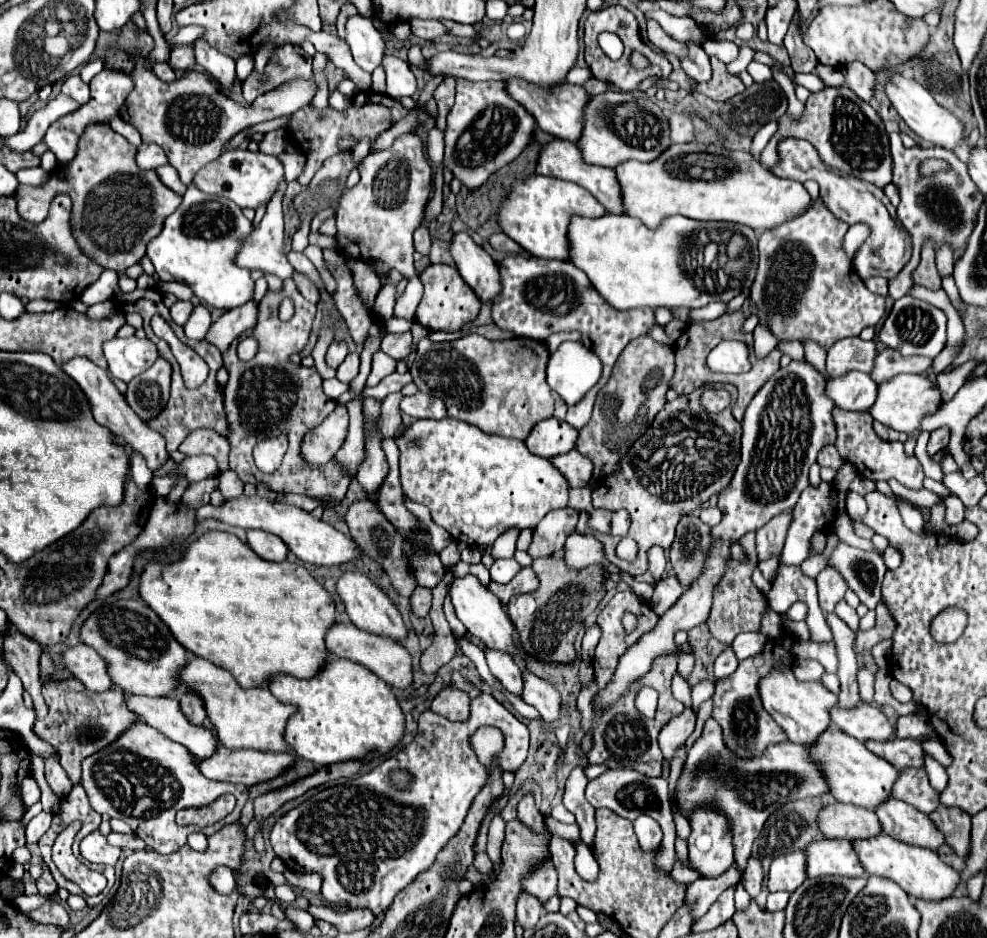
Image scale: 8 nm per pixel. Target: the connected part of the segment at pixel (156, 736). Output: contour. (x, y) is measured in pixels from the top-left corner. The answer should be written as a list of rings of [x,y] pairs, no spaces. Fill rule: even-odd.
[[[142,721],[130,727],[130,731],[126,731],[126,735],[122,735],[122,739],[114,741],[110,747],[86,757],[82,761],[80,783],[86,789],[90,807],[94,811],[126,821],[134,829],[134,833],[146,841],[148,847],[152,847],[156,853],[162,855],[178,851],[182,845],[186,845],[186,837],[194,831],[212,835],[218,829],[226,827],[228,823],[238,821],[240,811],[248,801],[246,787],[232,783],[214,783],[206,779],[198,771],[198,765],[194,763],[194,757],[186,747],[170,741],[168,737],[164,737],[162,733],[158,733],[156,729],[148,727]],[[226,793],[238,797],[238,809],[232,811],[222,823],[204,829],[196,825],[186,825],[186,827],[176,825],[174,815],[178,809],[208,807]]]

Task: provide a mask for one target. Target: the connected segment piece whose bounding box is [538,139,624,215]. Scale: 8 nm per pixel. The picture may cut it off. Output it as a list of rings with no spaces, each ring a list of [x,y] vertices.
[[[554,139],[552,143],[544,145],[544,149],[540,153],[540,159],[538,159],[538,175],[548,175],[548,177],[562,179],[562,181],[572,181],[572,183],[588,189],[606,207],[608,213],[612,213],[612,215],[624,215],[622,191],[620,191],[620,183],[616,179],[616,173],[612,169],[594,167],[594,165],[586,163],[584,157],[582,157],[582,151],[578,149],[576,143]]]

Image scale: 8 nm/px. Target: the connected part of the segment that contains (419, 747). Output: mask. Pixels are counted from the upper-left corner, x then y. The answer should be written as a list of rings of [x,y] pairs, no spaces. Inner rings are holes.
[[[490,693],[476,697],[476,711],[466,723],[450,723],[434,711],[424,711],[418,719],[418,733],[410,745],[400,749],[390,759],[382,761],[370,773],[348,779],[346,783],[328,787],[316,793],[310,801],[288,811],[272,829],[270,843],[274,853],[286,863],[286,867],[300,867],[302,871],[322,873],[322,899],[330,905],[346,903],[348,909],[370,909],[376,917],[384,915],[394,897],[408,887],[422,871],[428,871],[436,861],[438,851],[460,831],[464,817],[484,787],[490,771],[498,767],[502,773],[516,773],[528,755],[528,729],[518,721],[504,705],[500,705]],[[478,727],[498,727],[504,735],[504,749],[494,755],[492,765],[482,765],[470,747],[470,737]],[[404,769],[412,775],[408,787],[400,789],[390,781],[390,773]]]

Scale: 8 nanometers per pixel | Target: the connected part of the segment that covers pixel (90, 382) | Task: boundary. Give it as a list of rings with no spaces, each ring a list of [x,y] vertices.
[[[74,357],[68,363],[62,365],[64,373],[68,373],[80,387],[82,391],[86,391],[86,397],[90,399],[92,405],[92,413],[94,419],[108,427],[116,437],[122,437],[126,447],[130,447],[132,451],[138,451],[144,459],[150,471],[158,471],[164,463],[166,463],[166,447],[164,447],[164,439],[158,431],[150,429],[148,425],[144,425],[142,419],[138,419],[138,415],[134,415],[134,411],[130,411],[130,407],[126,405],[126,401],[122,399],[122,395],[118,393],[118,389],[114,387],[114,383],[110,381],[108,371],[102,371],[100,367],[96,367],[94,363],[90,363],[90,359],[86,357]]]

